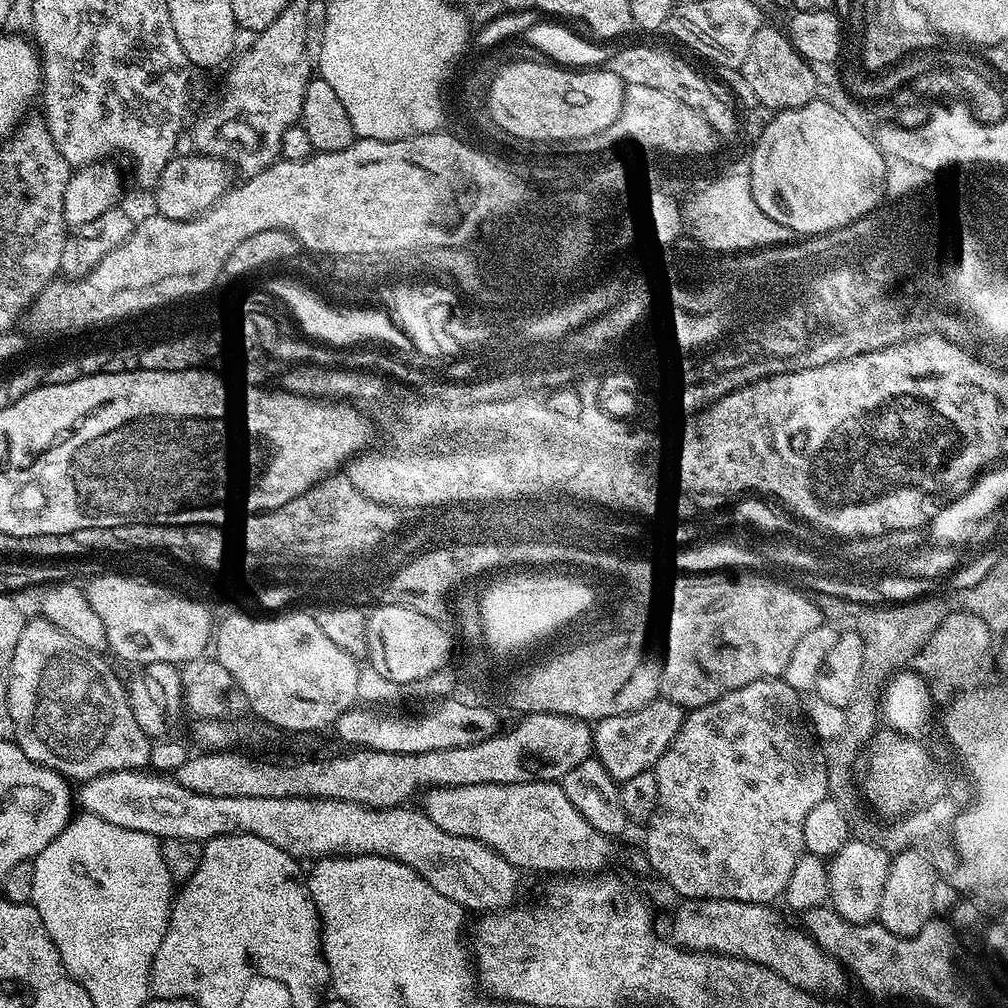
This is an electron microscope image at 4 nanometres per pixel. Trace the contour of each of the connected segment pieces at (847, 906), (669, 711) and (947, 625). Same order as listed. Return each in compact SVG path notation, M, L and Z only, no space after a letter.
M849 838L842 850L838 850L827 861L830 907L851 924L873 923L880 915L882 890L886 886L889 863L890 854L886 850Z
M655 698L645 708L636 708L633 712L617 711L615 716L607 716L595 721L592 728L592 751L600 765L617 782L634 778L634 774L655 769L658 758L670 746L678 734L686 712L677 704L663 698Z
M949 611L945 615L914 661L915 673L925 681L929 694L937 705L947 705L965 687L963 684L979 670L992 639L994 633L987 628L985 622L973 614Z

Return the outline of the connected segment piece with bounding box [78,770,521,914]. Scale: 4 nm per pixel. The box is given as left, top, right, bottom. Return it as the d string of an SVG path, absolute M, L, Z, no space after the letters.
M137 770L134 772L107 772L101 776L96 776L92 780L85 780L78 788L78 804L80 804L85 813L89 816L97 816L106 822L110 822L114 826L122 826L126 830L138 830L145 832L151 836L159 838L161 841L168 838L192 839L199 842L207 842L213 840L216 836L234 836L236 833L250 834L258 838L266 838L266 842L270 842L274 846L278 846L282 850L286 850L291 856L303 858L303 856L312 856L311 858L323 858L325 856L385 856L391 860L397 860L400 864L410 866L417 872L426 882L430 882L430 886L434 886L434 890L438 890L438 894L442 894L446 898L450 898L450 902L459 904L461 908L469 913L487 914L489 912L502 912L511 909L517 903L516 895L520 892L520 876L516 865L511 864L504 856L499 856L492 848L488 848L482 842L478 842L474 838L462 838L458 834L446 834L446 830L442 830L438 826L434 826L434 822L430 822L430 818L425 816L423 811L412 809L412 806L403 806L390 809L374 809L365 805L355 804L352 801L340 801L329 799L304 799L302 797L284 797L284 798L258 798L258 797L212 797L206 794L198 794L192 790L184 789L178 782L169 778L164 774L153 774L148 770Z

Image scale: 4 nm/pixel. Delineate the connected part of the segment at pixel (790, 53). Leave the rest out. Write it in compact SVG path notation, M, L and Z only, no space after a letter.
M761 26L758 34L754 34L754 43L750 45L750 54L746 54L746 62L742 69L744 84L756 95L760 104L771 110L801 108L811 100L817 99L815 67L798 54L788 38L787 31Z

